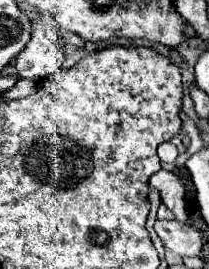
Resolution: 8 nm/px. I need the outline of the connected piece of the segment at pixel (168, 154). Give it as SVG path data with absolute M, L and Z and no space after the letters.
M172 141L160 143L160 145L158 145L158 157L160 157L160 161L164 161L164 163L172 163L172 161L176 161L176 157L178 157L178 149L176 149L176 145L174 145Z

